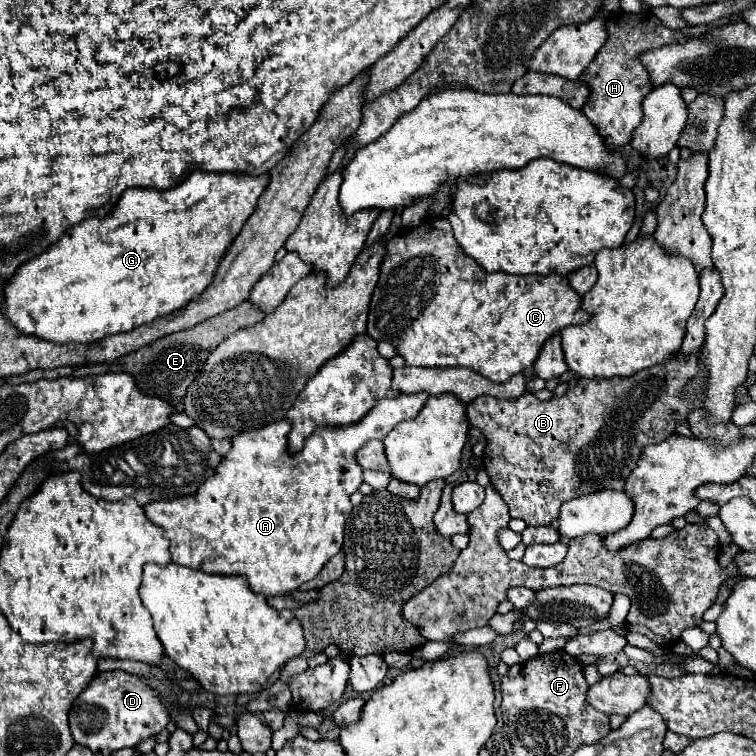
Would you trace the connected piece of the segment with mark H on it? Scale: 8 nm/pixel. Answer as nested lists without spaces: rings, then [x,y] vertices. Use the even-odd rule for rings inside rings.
[[[651,12],[617,14],[609,18],[607,30],[609,30],[607,44],[597,52],[597,56],[593,58],[593,62],[587,66],[587,70],[581,76],[581,80],[585,80],[591,88],[591,94],[583,106],[583,112],[597,126],[605,144],[609,148],[619,148],[631,140],[633,130],[643,120],[641,102],[653,90],[651,76],[647,68],[639,62],[639,56],[645,52],[663,48],[667,44],[687,42],[687,36],[683,32],[665,28],[661,20],[657,20],[657,16]]]

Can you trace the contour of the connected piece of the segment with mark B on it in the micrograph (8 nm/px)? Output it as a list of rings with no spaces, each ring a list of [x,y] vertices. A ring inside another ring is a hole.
[[[677,352],[671,354],[671,358],[665,362],[665,364],[655,364],[651,368],[645,368],[633,376],[615,376],[613,380],[597,380],[597,378],[581,378],[573,388],[567,390],[567,394],[563,394],[561,398],[553,398],[549,402],[541,402],[537,400],[533,394],[525,394],[517,400],[497,400],[497,398],[491,398],[491,396],[479,396],[477,400],[473,400],[471,404],[467,404],[467,418],[469,418],[469,424],[471,426],[477,426],[485,438],[487,438],[487,446],[485,446],[485,452],[483,452],[483,466],[485,466],[485,472],[489,474],[491,478],[491,484],[495,486],[495,490],[503,496],[503,500],[507,502],[509,506],[509,514],[511,518],[521,518],[525,520],[529,526],[545,526],[545,524],[553,524],[559,516],[559,508],[563,502],[571,500],[571,498],[577,498],[577,496],[583,496],[583,494],[591,494],[595,490],[601,490],[601,488],[615,488],[615,490],[621,490],[629,472],[635,468],[641,452],[645,446],[649,444],[655,444],[655,442],[661,442],[665,440],[667,436],[671,436],[675,432],[675,426],[681,422],[681,420],[687,420],[687,414],[697,408],[703,400],[685,400],[681,396],[681,390],[687,386],[687,382],[691,378],[705,378],[707,376],[707,368],[701,364],[699,360],[701,352],[691,352],[687,354],[685,358],[677,360]]]

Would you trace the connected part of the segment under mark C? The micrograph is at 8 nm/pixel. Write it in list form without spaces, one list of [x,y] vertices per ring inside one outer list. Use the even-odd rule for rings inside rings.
[[[427,218],[423,220],[417,228],[409,228],[399,232],[397,236],[393,236],[387,242],[387,254],[385,260],[381,262],[381,274],[379,274],[379,282],[377,288],[373,292],[373,300],[371,300],[371,310],[369,310],[369,322],[367,322],[367,334],[375,340],[389,340],[393,342],[393,346],[397,348],[397,354],[405,358],[407,366],[425,366],[425,368],[451,368],[451,366],[465,366],[471,368],[475,372],[481,372],[483,376],[491,378],[493,382],[507,382],[511,376],[523,372],[525,368],[533,366],[535,358],[539,356],[539,350],[543,346],[543,342],[551,336],[557,334],[559,330],[567,328],[567,326],[575,326],[575,324],[585,324],[589,322],[591,314],[581,310],[581,296],[577,292],[573,292],[567,276],[561,274],[549,274],[549,276],[513,276],[513,274],[503,274],[503,272],[487,272],[483,270],[473,258],[469,258],[461,246],[457,244],[453,232],[451,232],[451,224],[447,218]]]

